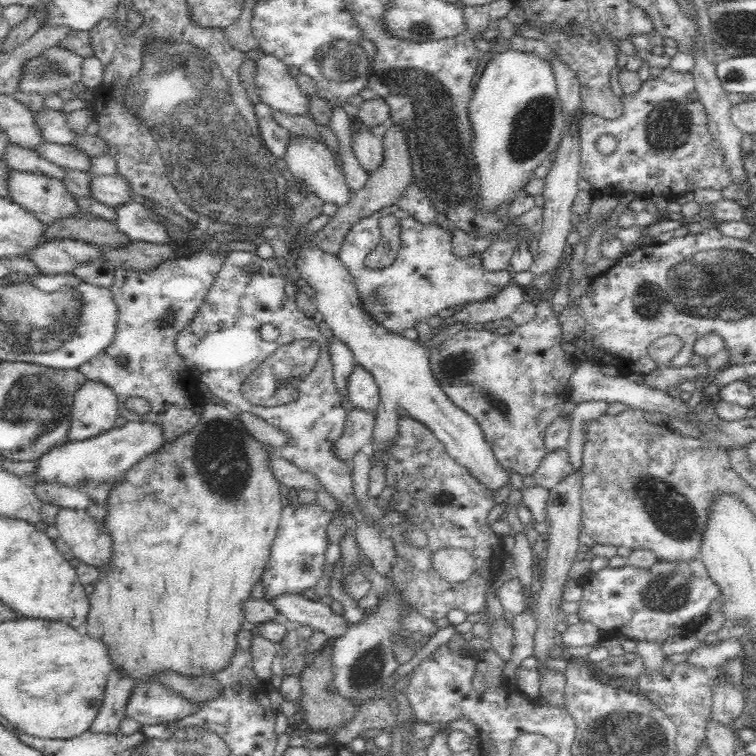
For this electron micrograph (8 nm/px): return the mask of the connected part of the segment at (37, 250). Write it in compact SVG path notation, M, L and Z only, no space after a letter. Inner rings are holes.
M68 238L51 239L40 242L26 255L44 274L72 273L78 264L101 257L101 250L96 245L85 241Z

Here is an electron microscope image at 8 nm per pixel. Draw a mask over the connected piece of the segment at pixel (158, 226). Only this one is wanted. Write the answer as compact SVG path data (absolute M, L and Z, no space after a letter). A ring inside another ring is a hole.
M130 200L114 208L114 225L128 236L130 241L157 244L170 242L165 224L147 204L140 205Z

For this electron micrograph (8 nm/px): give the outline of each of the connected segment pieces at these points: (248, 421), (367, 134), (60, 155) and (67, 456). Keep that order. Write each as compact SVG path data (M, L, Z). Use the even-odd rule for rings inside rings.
M236 410L236 419L242 423L248 435L263 445L272 446L274 454L279 454L280 448L286 444L286 435L280 432L280 429L268 424L263 418L251 412Z
M351 118L351 126L353 127L353 152L362 168L370 176L384 160L383 138L379 138L370 130L370 128L361 128L355 131Z
M42 140L38 142L38 146L32 148L32 151L63 169L74 168L86 172L90 168L90 157L74 145Z
M128 420L122 427L114 427L92 438L66 441L49 449L38 460L40 468L29 481L59 482L75 486L76 482L87 480L114 480L132 470L146 455L154 453L166 442L162 427L151 420Z

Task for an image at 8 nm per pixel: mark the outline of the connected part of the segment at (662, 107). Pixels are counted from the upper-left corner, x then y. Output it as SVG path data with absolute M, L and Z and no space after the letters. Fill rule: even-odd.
M670 67L663 69L657 77L645 80L640 90L634 94L622 95L623 112L618 118L606 120L598 115L585 113L579 130L581 179L592 185L593 194L611 195L617 192L632 191L639 196L652 197L659 202L683 196L685 193L713 189L721 191L733 181L724 169L724 159L720 149L712 143L712 135L708 128L707 112L701 103L695 87L695 78L689 72L675 72ZM602 134L610 134L616 139L616 150L604 154L596 148L596 140Z

